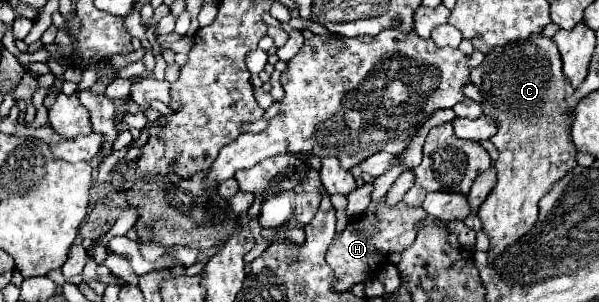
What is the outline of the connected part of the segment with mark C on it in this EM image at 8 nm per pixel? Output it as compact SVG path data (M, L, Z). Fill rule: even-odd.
M533 36L533 46L529 46L527 39L525 44L518 42L491 50L485 56L485 60L477 68L473 68L471 82L483 94L483 102L481 102L483 112L489 118L493 118L499 128L499 132L491 138L491 142L499 152L499 158L493 162L493 168L497 172L497 182L489 192L487 200L483 202L483 206L479 208L477 216L483 222L483 230L491 238L491 248L489 248L491 254L501 254L509 244L517 242L529 230L529 226L533 226L533 222L537 220L537 202L549 192L549 186L561 180L569 172L569 168L577 166L575 146L569 136L569 124L573 122L573 114L569 114L565 122L557 122L557 114L561 114L561 106L565 106L565 98L573 92L573 88L563 74L561 56L555 42L545 36Z

